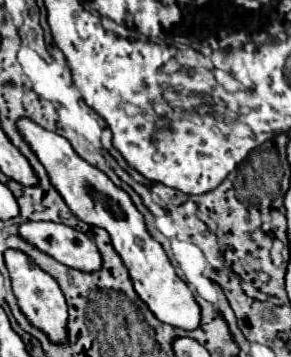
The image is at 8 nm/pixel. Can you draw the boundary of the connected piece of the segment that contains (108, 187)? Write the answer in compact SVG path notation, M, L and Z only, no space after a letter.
M20 119L18 129L24 135L24 139L30 143L36 157L46 167L52 179L52 185L60 191L60 195L64 197L72 213L84 223L104 227L110 233L112 245L116 253L122 257L124 265L128 267L130 277L134 281L134 289L140 295L140 299L148 305L148 309L162 323L168 323L172 327L180 327L186 331L194 331L200 325L200 305L196 303L188 285L176 275L176 269L172 267L162 245L156 239L152 239L152 235L148 233L144 217L132 203L130 195L124 189L116 187L100 169L86 163L74 151L74 147L66 137L46 131L40 125L32 123L30 119Z

